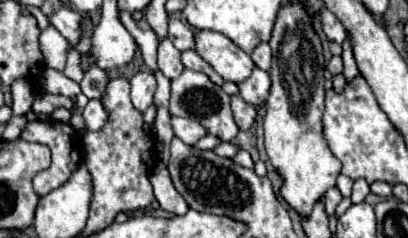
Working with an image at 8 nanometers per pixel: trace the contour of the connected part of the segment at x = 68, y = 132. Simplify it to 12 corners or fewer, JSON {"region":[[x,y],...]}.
{"region":[[56,120],[28,122],[20,138],[52,150],[50,168],[34,176],[44,196],[78,168],[78,132]]}

